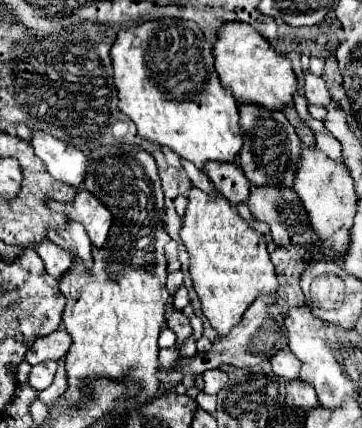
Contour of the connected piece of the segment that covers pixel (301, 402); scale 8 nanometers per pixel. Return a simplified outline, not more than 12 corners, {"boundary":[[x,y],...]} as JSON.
{"boundary":[[304,380],[286,382],[286,404],[316,408],[314,386]]}

